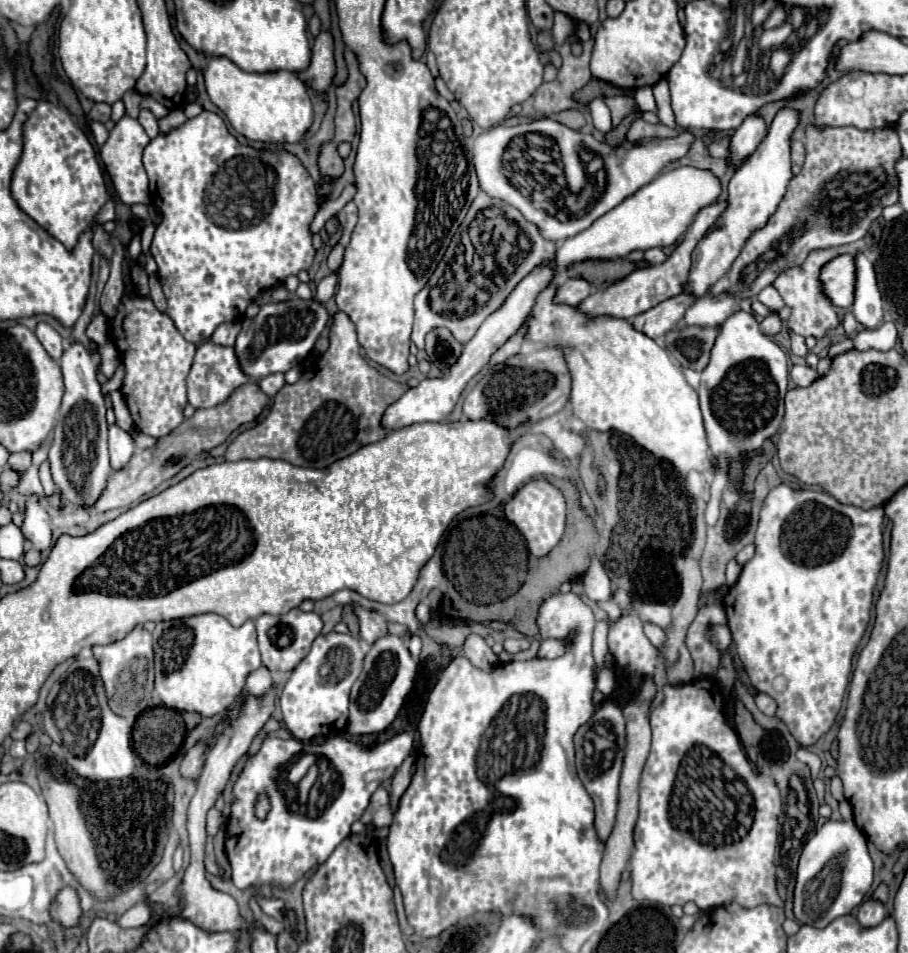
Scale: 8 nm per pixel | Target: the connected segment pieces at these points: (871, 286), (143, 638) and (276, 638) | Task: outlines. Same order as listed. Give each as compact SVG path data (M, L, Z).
M855 251L853 257L855 257L857 281L855 281L855 301L851 311L863 327L875 329L883 321L883 303L881 303L881 293L877 289L875 269L863 251Z
M133 627L127 637L109 645L95 645L93 655L99 661L99 673L105 685L109 709L121 717L139 717L151 707L153 693L153 641L151 635L141 627Z
M291 609L285 615L261 615L255 619L257 637L259 637L259 651L263 657L263 665L269 671L293 671L303 657L309 653L313 639L321 633L323 621L317 613L305 613L301 609Z

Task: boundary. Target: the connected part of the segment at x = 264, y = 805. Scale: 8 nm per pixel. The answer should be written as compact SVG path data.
M261 793L261 795L257 797L257 801L255 801L255 817L263 821L263 819L267 817L269 809L271 809L271 803L269 803L269 795L267 795L267 793Z

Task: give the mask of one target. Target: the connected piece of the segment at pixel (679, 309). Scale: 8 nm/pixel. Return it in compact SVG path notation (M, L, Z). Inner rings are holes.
M681 293L677 297L671 297L663 303L659 303L657 307L641 313L635 317L633 327L641 333L645 333L651 339L657 339L661 335L665 335L667 331L671 331L671 327L683 317L683 313L695 303L695 299L687 293Z

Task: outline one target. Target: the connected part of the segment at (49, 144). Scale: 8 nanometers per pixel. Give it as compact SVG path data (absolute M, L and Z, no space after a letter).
M39 101L33 113L29 113L23 125L23 153L11 179L11 195L23 213L37 221L37 225L41 225L49 235L59 239L67 249L75 247L79 233L93 223L93 217L105 205L107 189L95 149L83 131L73 123L71 113L63 105Z

